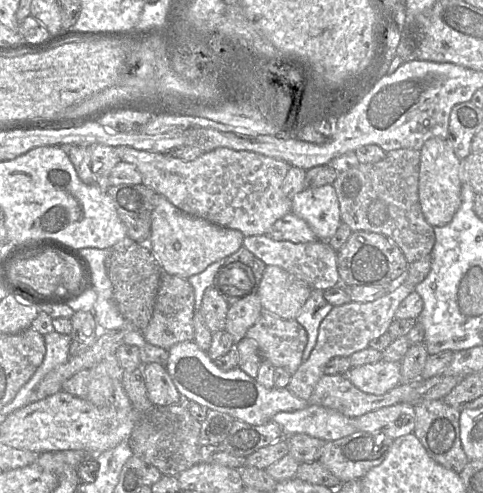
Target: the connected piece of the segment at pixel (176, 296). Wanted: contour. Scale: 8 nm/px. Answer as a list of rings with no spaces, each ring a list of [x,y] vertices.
[[[162,273],[151,321],[142,332],[147,343],[162,347],[167,351],[175,344],[184,341],[193,341],[195,312],[195,295],[188,279]]]

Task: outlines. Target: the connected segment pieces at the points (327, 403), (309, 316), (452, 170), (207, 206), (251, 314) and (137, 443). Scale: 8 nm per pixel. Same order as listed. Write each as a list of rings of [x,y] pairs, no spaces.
[[[323,375],[316,384],[308,402],[309,405],[320,405],[338,411],[349,418],[356,418],[371,411],[403,402],[421,380],[418,378],[407,383],[400,383],[383,395],[371,395],[356,388],[345,375]]]
[[[313,289],[310,297],[295,318],[307,332],[307,344],[302,355],[302,362],[309,358],[317,342],[320,324],[333,308],[325,300],[323,291]]]
[[[430,138],[420,150],[419,201],[426,221],[433,227],[450,223],[461,205],[460,162],[448,139]]]
[[[129,146],[115,148],[121,161],[131,163],[139,170],[142,184],[165,196],[177,208],[218,226],[239,230],[245,237],[266,234],[277,220],[291,212],[292,199],[282,190],[283,181],[290,169],[290,165],[285,161],[252,151],[238,151],[226,147],[205,152],[192,161],[184,161],[167,153],[138,150]]]
[[[258,293],[229,306],[224,330],[233,337],[235,345],[246,336],[248,329],[258,320],[262,311],[263,307]]]
[[[185,401],[172,405],[153,405],[142,412],[129,438],[135,456],[155,466],[163,475],[177,476],[184,470],[200,463],[199,436],[201,423],[187,410]]]

